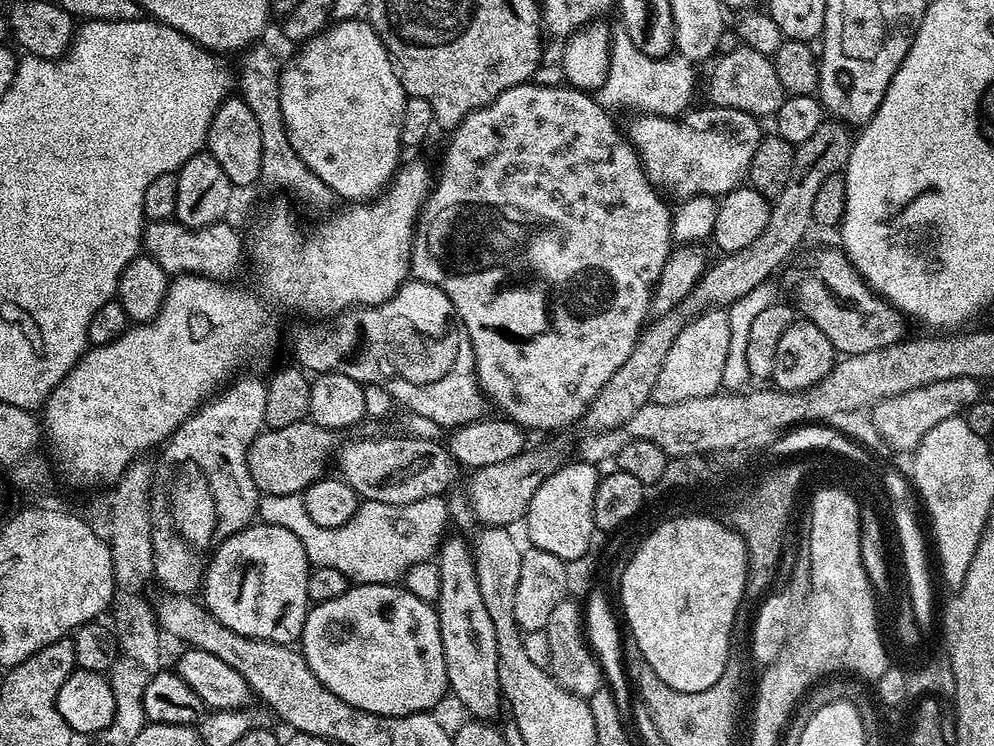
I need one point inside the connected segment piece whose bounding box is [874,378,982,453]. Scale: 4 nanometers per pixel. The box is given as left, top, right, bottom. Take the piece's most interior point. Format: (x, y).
(903, 420)

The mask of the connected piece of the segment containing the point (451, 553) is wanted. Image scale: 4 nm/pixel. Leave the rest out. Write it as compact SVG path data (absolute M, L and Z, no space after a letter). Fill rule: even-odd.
M449 535L438 553L440 596L434 605L442 634L442 654L446 662L448 687L464 703L472 718L492 718L502 706L498 682L498 641L489 611L482 602L475 577L475 562L467 539Z

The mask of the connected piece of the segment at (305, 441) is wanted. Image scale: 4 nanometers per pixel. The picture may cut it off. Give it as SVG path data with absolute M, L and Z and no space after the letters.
M311 419L294 422L294 426L268 428L257 434L248 451L250 478L254 478L257 493L265 496L294 496L324 479L329 471L328 462L330 466L334 456L332 436L329 429L313 424Z

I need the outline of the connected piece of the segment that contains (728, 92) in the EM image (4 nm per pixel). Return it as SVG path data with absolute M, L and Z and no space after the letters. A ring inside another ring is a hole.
M741 47L731 54L719 54L711 61L712 69L708 72L708 96L717 108L729 108L730 110L742 110L746 114L757 118L775 117L777 110L784 105L786 93L782 82L778 82L778 70L774 70L772 57L766 54L758 54L758 50Z

